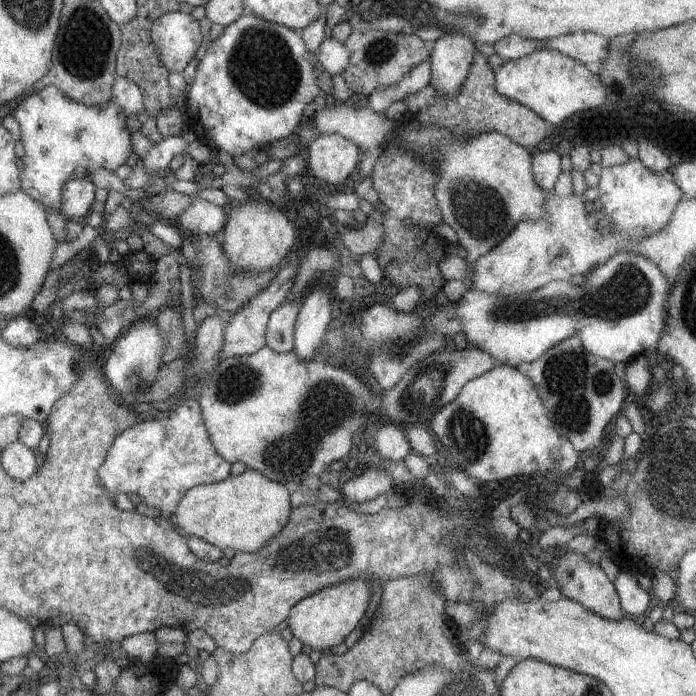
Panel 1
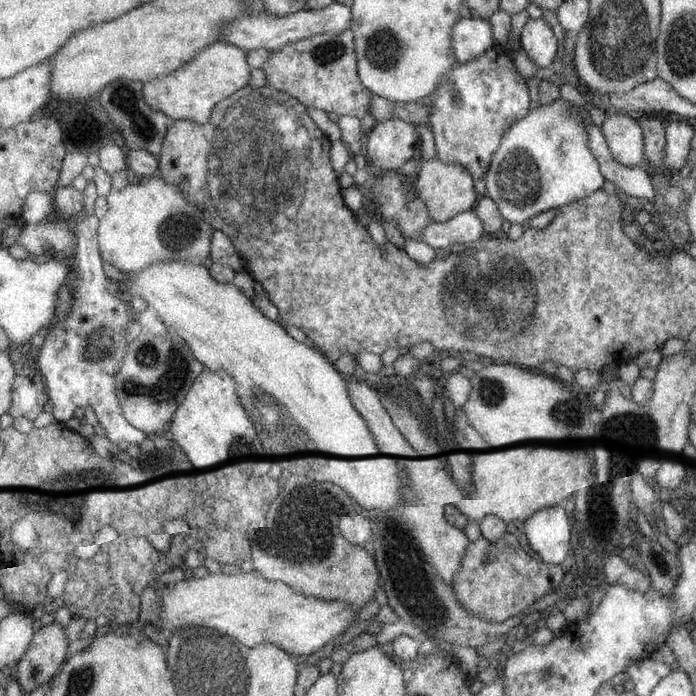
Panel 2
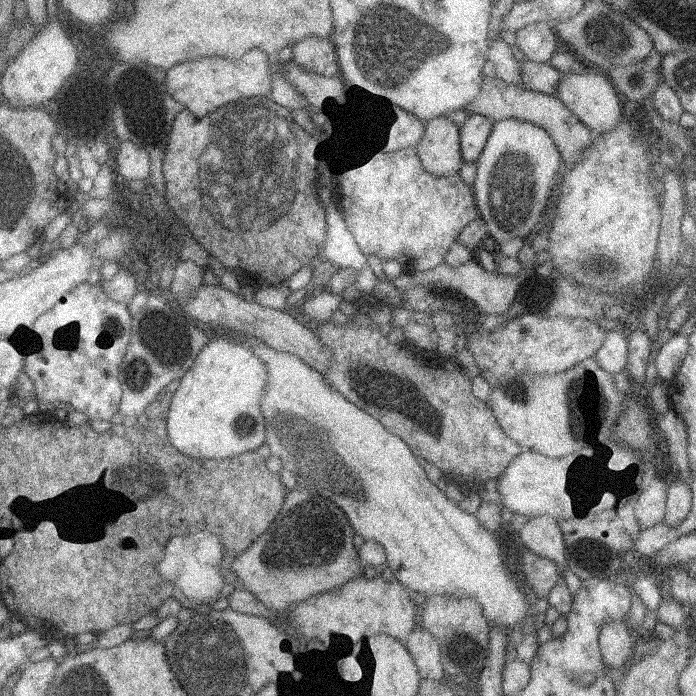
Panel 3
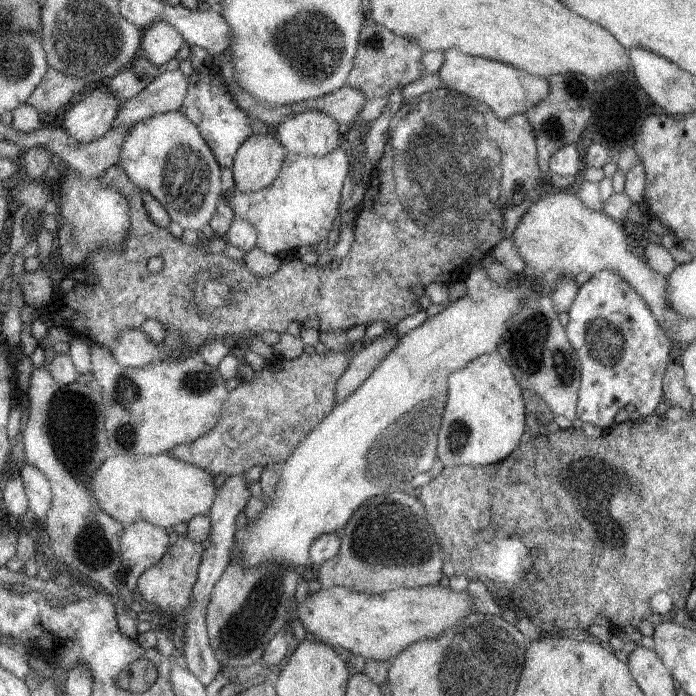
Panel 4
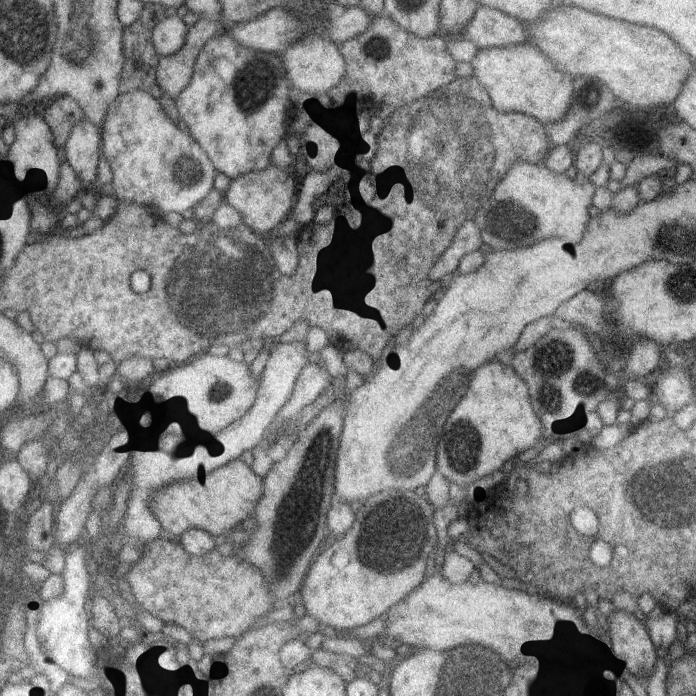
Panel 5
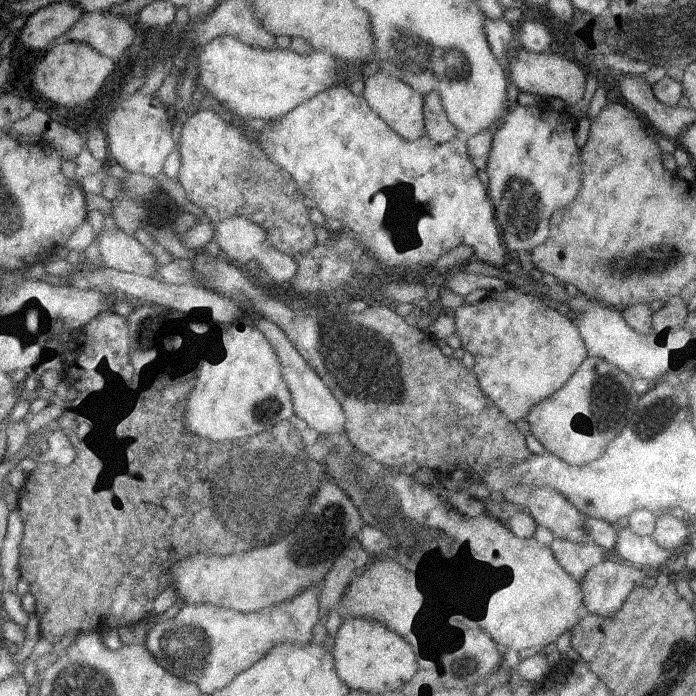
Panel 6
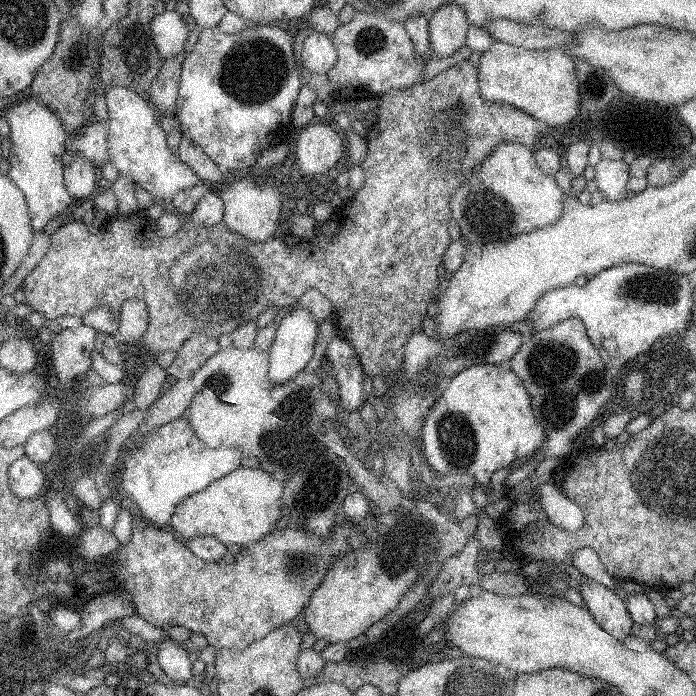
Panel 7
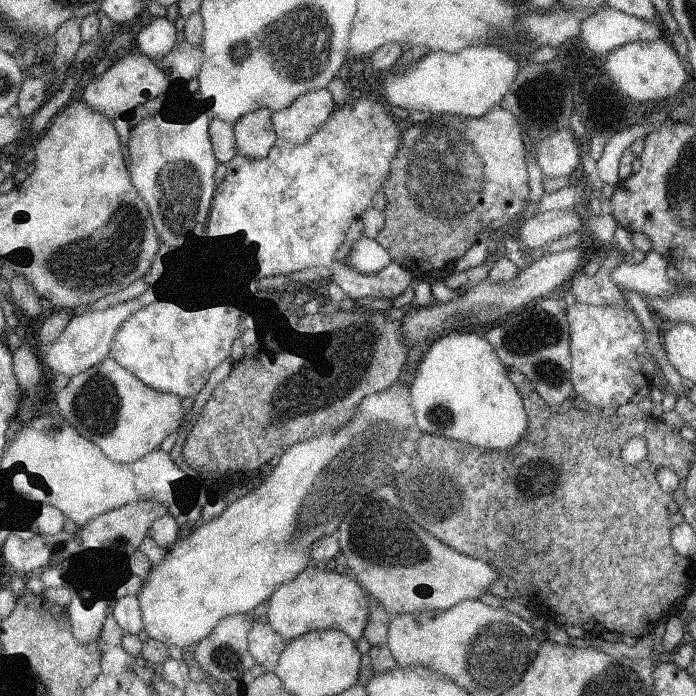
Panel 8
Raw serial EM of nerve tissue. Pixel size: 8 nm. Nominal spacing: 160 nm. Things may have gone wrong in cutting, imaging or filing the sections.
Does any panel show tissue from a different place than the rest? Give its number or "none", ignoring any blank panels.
none

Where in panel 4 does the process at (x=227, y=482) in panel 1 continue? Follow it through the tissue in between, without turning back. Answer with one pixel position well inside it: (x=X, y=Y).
(x=157, y=489)

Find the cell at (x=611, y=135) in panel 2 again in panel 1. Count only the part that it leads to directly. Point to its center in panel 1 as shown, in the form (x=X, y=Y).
(x=77, y=195)

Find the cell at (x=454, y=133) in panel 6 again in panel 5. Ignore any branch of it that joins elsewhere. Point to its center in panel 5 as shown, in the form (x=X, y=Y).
(x=263, y=198)

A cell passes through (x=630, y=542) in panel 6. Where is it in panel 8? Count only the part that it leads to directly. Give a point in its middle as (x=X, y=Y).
(x=32, y=556)

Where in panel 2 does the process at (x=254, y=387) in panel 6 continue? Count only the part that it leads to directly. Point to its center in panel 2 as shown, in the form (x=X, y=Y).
(x=212, y=429)

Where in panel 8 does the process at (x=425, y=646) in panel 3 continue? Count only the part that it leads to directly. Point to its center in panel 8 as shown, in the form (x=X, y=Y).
(x=265, y=646)

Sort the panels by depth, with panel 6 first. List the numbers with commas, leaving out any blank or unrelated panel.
6, 8, 3, 4, 2, 5, 7, 1

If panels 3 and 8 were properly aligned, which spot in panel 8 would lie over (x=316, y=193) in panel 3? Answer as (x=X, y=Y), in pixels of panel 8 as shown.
(x=379, y=193)

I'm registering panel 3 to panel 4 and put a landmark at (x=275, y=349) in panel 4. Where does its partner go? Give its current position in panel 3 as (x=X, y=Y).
(x=420, y=349)

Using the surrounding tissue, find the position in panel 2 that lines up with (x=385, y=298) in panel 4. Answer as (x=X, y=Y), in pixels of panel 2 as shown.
(x=320, y=308)

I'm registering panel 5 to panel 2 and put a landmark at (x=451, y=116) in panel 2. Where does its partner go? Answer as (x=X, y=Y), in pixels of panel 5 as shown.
(x=254, y=113)

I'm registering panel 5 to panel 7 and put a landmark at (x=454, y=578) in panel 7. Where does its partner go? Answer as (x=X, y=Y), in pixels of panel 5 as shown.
(x=447, y=574)

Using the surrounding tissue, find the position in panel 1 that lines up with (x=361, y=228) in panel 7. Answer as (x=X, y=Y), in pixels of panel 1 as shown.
(x=368, y=232)

